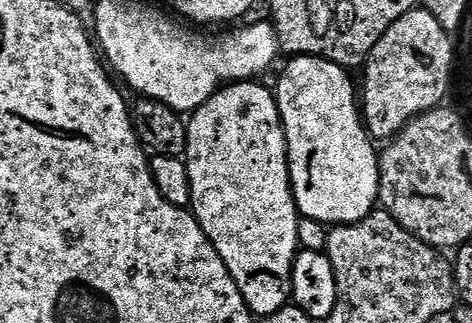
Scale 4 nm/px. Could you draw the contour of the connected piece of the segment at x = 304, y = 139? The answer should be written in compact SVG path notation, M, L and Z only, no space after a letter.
M295 56L283 70L279 78L279 90L274 91L275 100L279 103L279 118L283 122L283 131L287 137L287 163L291 173L291 194L295 198L295 207L299 209L300 215L304 218L312 218L326 224L328 227L352 226L354 222L360 222L371 211L376 209L379 201L379 154L376 143L372 141L367 132L367 127L361 117L360 107L357 105L357 86L351 83L351 78L344 67L336 62L330 62L324 58L313 58L310 56Z

